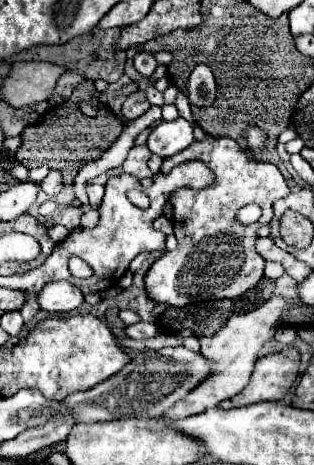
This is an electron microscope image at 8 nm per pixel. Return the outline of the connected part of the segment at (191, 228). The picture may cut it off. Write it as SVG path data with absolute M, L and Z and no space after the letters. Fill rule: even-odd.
M229 137L193 141L185 151L165 159L161 173L168 174L189 159L203 159L217 175L217 183L203 191L175 189L169 197L173 205L173 235L179 245L159 257L145 273L147 299L169 307L185 307L213 299L237 299L247 289L253 289L261 281L265 267L265 259L253 251L257 229L271 221L273 201L289 193L289 187L275 165L255 159ZM249 203L257 203L263 209L263 215L255 225L241 225L237 221L237 211Z

